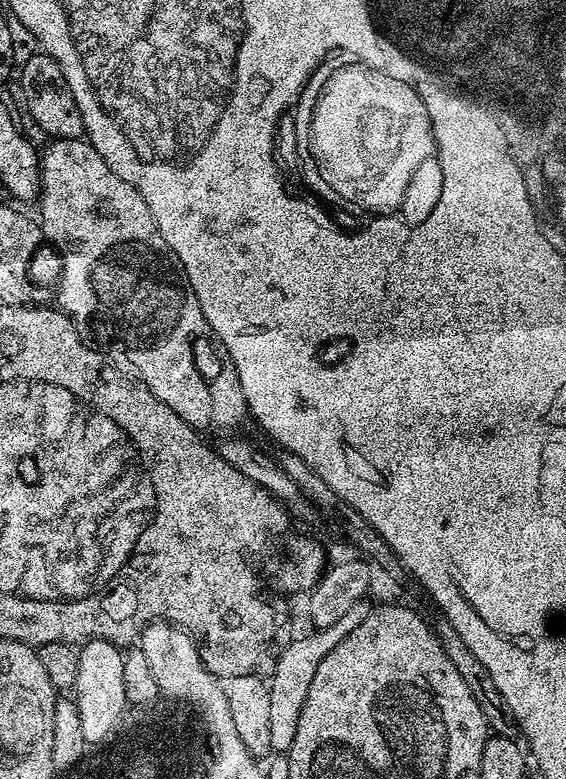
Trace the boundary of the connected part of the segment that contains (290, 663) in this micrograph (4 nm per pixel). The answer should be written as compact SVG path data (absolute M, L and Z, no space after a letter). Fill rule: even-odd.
M363 598L356 601L343 617L335 624L315 629L311 633L291 639L285 645L278 662L275 664L275 670L268 680L268 690L270 694L269 705L269 723L270 723L270 749L275 753L286 754L293 745L295 731L298 730L298 718L301 716L302 706L305 704L306 694L309 693L310 683L314 680L315 671L318 665L330 654L334 647L338 646L342 639L346 638L355 627L366 622L366 618L372 613L373 605L369 599Z

